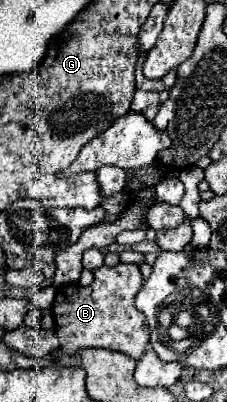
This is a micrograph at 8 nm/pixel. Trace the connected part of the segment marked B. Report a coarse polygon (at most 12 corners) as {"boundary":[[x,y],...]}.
{"boundary":[[136,264],[58,288],[60,350],[138,360],[150,340],[134,306]]}

